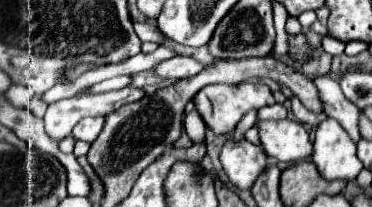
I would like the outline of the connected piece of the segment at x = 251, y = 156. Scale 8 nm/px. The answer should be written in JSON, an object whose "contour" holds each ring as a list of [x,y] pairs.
{"contour":[[[247,139],[225,141],[219,159],[229,181],[239,189],[251,189],[251,183],[255,183],[253,179],[261,175],[263,167],[267,167],[265,151]]]}

